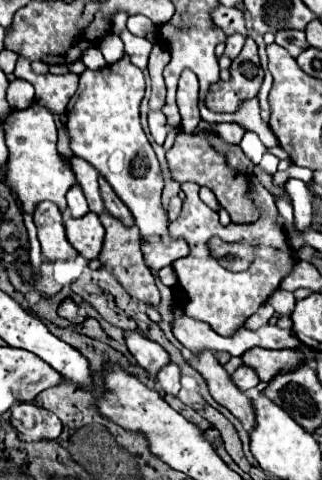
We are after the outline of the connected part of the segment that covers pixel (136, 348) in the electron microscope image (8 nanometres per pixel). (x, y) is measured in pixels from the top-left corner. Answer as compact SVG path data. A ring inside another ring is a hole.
M125 331L125 343L127 343L127 349L131 351L131 355L135 357L137 365L141 365L151 375L155 375L165 363L169 363L169 355L159 343L149 341L147 337L143 337L135 331Z

